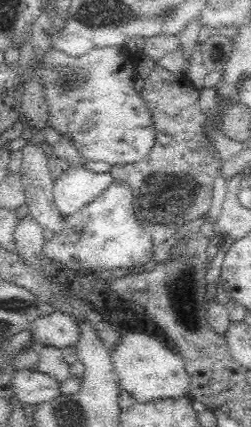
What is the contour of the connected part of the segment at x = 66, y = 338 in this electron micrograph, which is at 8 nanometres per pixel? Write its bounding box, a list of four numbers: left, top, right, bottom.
[27,311,80,347]

